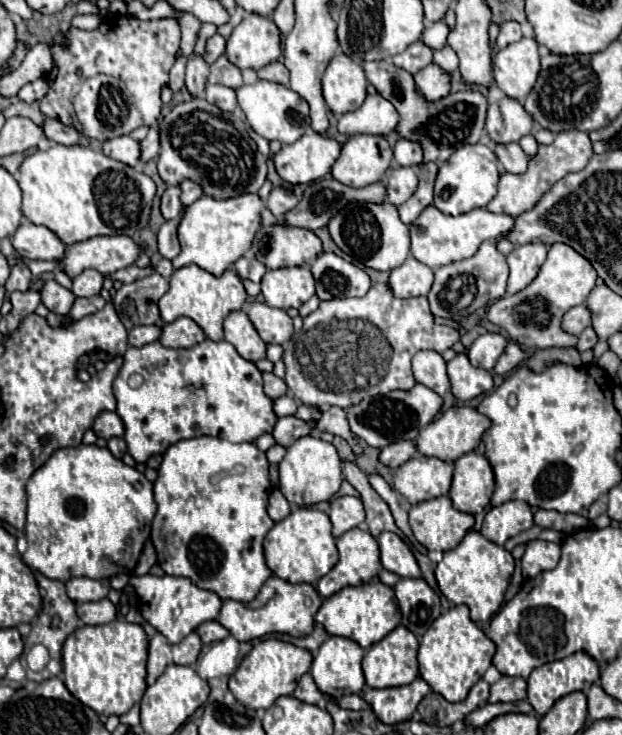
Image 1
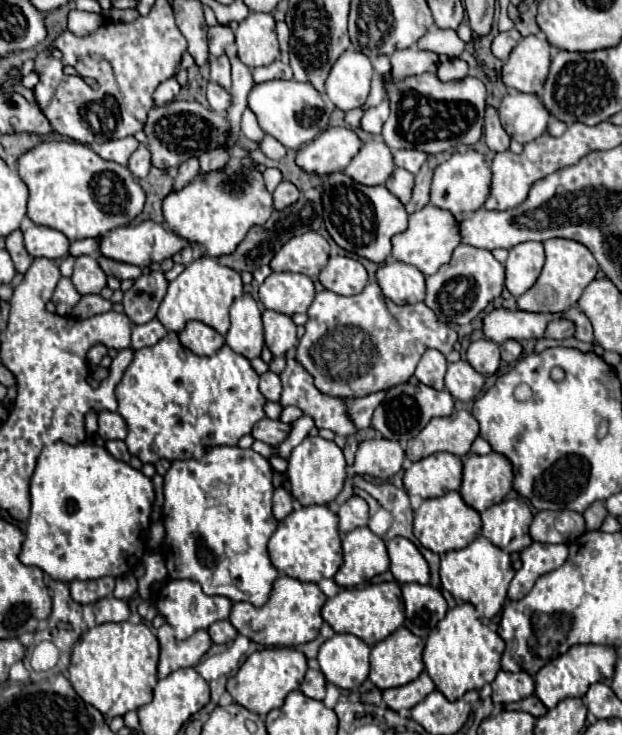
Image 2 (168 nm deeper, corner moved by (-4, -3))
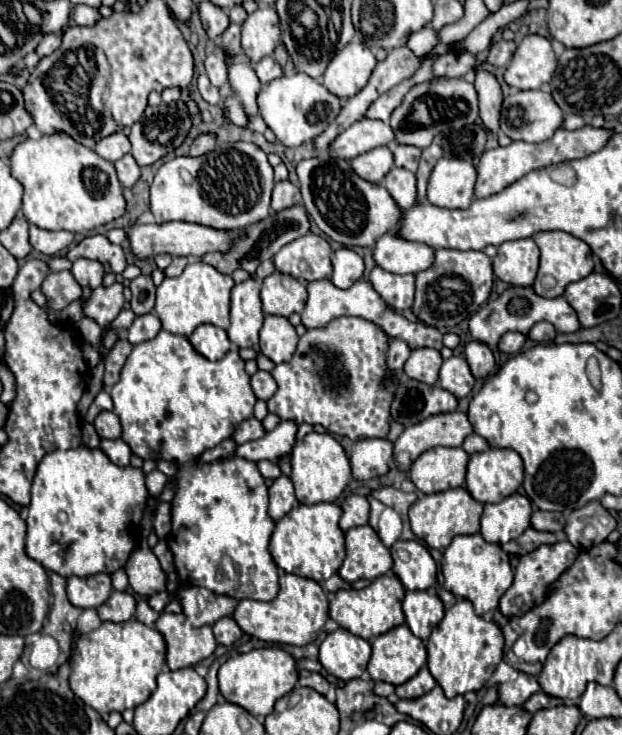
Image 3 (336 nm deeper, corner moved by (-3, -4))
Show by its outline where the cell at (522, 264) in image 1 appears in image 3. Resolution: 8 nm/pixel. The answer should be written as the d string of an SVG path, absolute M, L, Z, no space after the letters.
M531 237L505 241L493 257L495 275L511 285L531 285L539 267L539 247Z

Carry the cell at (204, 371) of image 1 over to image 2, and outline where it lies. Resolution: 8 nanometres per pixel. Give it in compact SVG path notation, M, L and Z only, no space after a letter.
M168 332L158 344L134 352L132 364L126 368L120 384L116 386L116 398L118 414L128 424L126 446L130 454L150 464L156 464L162 458L192 458L194 446L236 446L242 436L252 432L258 420L266 418L266 398L258 390L258 374L250 366L248 358L226 344L214 356L196 356L180 346L176 332Z

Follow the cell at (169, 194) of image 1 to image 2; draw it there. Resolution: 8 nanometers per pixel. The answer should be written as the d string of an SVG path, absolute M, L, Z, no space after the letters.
M190 158L190 162L184 162L184 164L178 168L178 176L176 176L176 180L174 180L172 190L174 190L174 192L182 190L182 188L188 186L196 176L198 176L198 160L196 160L196 158Z

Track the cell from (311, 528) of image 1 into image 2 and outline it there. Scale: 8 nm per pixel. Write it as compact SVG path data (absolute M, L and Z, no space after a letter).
M304 506L288 514L270 536L268 552L274 568L290 578L302 582L320 582L334 578L342 566L342 548L338 534L338 516L328 506Z

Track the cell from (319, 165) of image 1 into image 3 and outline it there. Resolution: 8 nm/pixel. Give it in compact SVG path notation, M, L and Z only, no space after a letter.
M361 119L331 143L329 153L333 157L353 159L361 153L371 151L373 147L389 145L393 141L395 141L395 135L389 123L379 119Z

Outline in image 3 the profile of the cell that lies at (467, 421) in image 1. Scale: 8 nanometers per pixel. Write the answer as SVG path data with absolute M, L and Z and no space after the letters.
M439 413L407 427L401 437L395 441L395 453L407 451L411 459L417 459L423 451L443 445L459 447L467 435L473 433L473 427L465 413Z

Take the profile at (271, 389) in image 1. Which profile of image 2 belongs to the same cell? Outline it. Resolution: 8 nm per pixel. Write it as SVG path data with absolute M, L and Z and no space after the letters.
M266 372L260 376L260 392L266 400L270 402L278 402L280 394L282 394L282 382L280 376L274 372Z

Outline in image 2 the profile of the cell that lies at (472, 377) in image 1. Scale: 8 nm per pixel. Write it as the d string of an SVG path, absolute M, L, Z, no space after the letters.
M460 360L454 364L448 364L446 372L446 390L452 394L454 400L474 400L484 388L484 376L476 372L468 362Z

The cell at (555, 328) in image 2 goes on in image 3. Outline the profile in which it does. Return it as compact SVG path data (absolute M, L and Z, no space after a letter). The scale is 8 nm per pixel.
M543 321L543 323L535 323L527 335L529 335L529 339L533 339L537 343L551 343L555 339L557 331L555 331L555 327L551 323Z

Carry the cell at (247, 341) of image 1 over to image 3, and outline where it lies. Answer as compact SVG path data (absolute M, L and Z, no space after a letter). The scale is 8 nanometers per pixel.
M249 277L231 289L231 327L227 335L237 347L257 347L259 343L259 331L265 319L259 285L259 279Z

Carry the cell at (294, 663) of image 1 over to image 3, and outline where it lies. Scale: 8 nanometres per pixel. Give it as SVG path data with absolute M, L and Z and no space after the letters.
M263 647L253 649L249 653L241 653L237 657L231 657L219 667L219 691L229 701L243 709L247 709L251 715L263 719L273 711L273 705L277 699L287 695L297 685L297 663L295 659L277 647Z

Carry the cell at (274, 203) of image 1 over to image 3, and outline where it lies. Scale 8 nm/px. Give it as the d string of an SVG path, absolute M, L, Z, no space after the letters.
M279 181L279 183L275 183L273 199L271 199L271 209L281 211L281 209L287 209L287 207L293 207L293 205L301 205L299 187L293 185L291 181Z

